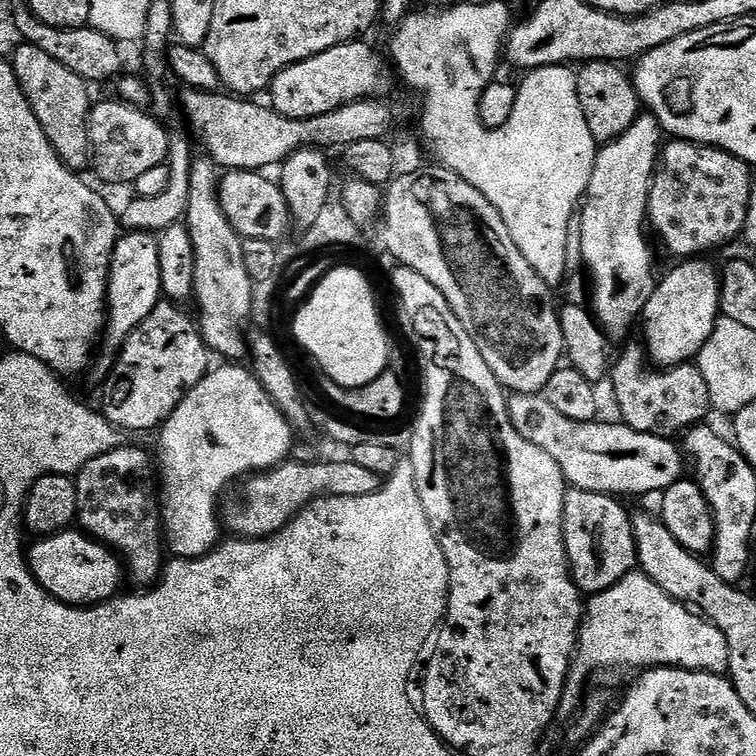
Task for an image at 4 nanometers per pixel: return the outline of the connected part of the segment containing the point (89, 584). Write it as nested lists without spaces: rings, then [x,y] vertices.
[[[83,531],[59,532],[57,536],[46,536],[35,543],[26,552],[28,567],[32,569],[32,577],[53,600],[73,606],[95,606],[113,599],[121,591],[122,564],[116,553]]]

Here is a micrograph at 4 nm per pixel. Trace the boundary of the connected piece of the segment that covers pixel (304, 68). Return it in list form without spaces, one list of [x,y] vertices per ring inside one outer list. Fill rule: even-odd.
[[[364,42],[339,44],[322,54],[314,54],[314,58],[306,58],[279,72],[272,79],[271,107],[286,118],[301,120],[333,112],[355,100],[387,97],[387,92],[392,88],[393,73],[386,60],[384,65],[383,58],[370,45],[360,43]]]

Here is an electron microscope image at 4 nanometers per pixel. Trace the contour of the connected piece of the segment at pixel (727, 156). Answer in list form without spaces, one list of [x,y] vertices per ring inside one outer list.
[[[669,139],[662,148],[662,163],[648,191],[647,223],[652,224],[664,248],[676,258],[700,258],[711,248],[720,248],[731,240],[741,239],[746,226],[746,206],[750,206],[750,182],[753,169],[734,154],[711,148],[705,144],[692,144],[688,140]]]

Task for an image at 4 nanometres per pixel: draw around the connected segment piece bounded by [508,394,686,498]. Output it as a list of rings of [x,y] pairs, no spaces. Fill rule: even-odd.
[[[513,395],[508,402],[510,422],[526,442],[534,442],[538,450],[546,450],[562,470],[565,481],[572,488],[587,492],[602,492],[617,498],[639,498],[650,490],[665,492],[679,482],[686,472],[686,457],[671,439],[642,434],[628,428],[623,422],[583,424],[562,418],[554,406],[543,396]]]

